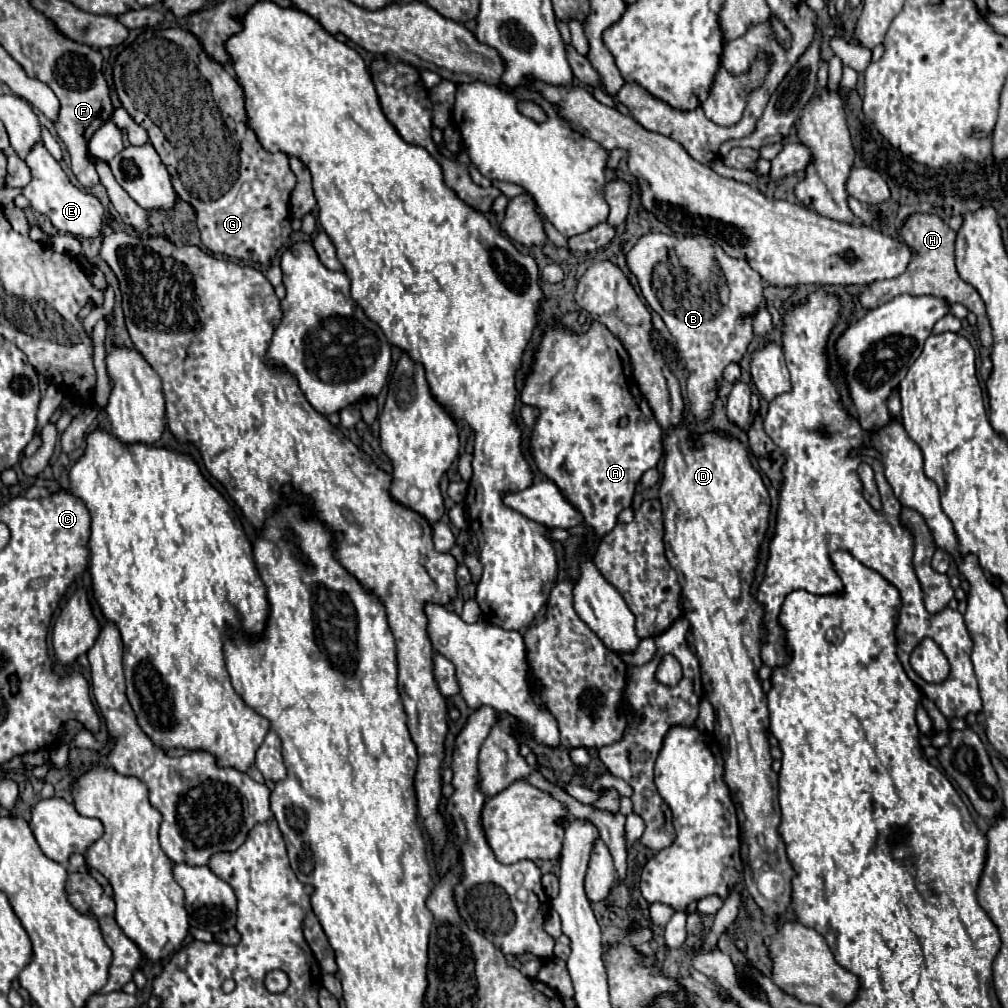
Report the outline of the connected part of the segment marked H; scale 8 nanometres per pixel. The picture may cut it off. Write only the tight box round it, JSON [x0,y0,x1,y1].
[859,213,993,347]

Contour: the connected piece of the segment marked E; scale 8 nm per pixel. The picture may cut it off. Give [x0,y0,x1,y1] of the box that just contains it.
[23,145,105,239]

